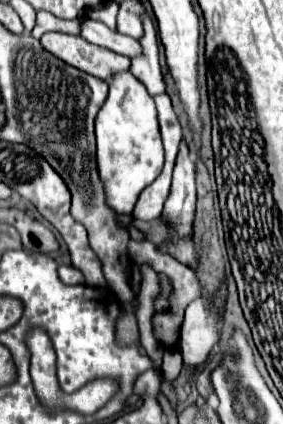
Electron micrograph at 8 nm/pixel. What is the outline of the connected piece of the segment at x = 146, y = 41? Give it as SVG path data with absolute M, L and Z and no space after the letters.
M149 16L143 18L145 22L145 34L139 40L141 42L141 56L131 58L131 74L141 80L151 96L165 92L165 82L161 76L161 66L159 66L159 46L157 46L157 32Z

